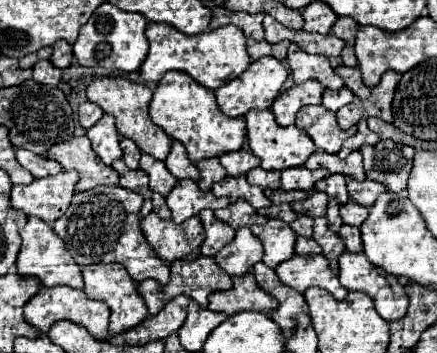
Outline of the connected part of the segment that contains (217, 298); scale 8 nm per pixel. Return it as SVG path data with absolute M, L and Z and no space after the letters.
M252 273L246 277L234 277L234 289L230 293L212 293L210 295L210 311L222 311L226 315L236 315L242 311L260 311L272 313L278 309L278 301L270 297L266 291L258 289Z

